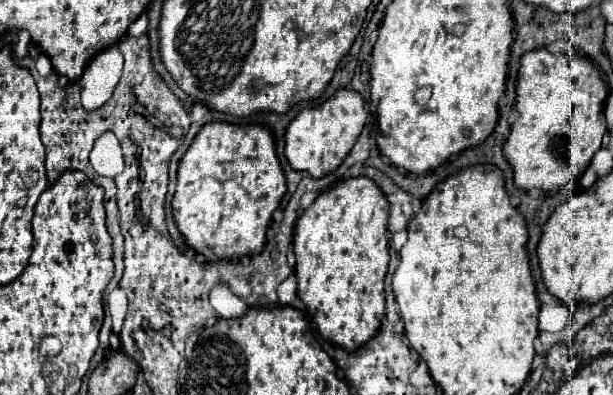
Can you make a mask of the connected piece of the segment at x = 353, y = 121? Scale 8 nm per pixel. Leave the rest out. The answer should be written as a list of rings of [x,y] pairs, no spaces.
[[[340,88],[332,98],[318,106],[302,108],[302,112],[286,128],[286,158],[294,170],[308,172],[320,178],[340,166],[344,156],[354,146],[356,138],[364,130],[370,114],[362,106],[362,96],[352,88]]]

